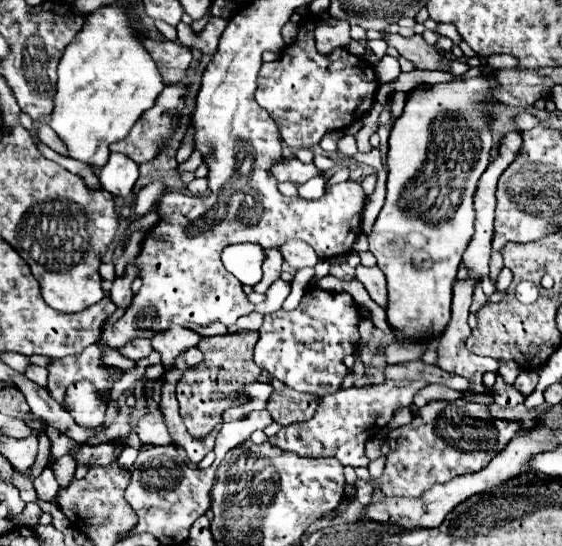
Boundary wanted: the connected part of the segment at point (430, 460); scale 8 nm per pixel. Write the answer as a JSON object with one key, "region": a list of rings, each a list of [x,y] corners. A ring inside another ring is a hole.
{"region":[[[458,399],[458,401],[452,401],[452,403],[430,401],[428,405],[424,405],[420,409],[414,409],[414,421],[410,425],[392,429],[388,433],[388,443],[390,443],[392,451],[390,451],[390,455],[386,459],[386,467],[384,467],[382,477],[368,479],[367,481],[358,478],[354,498],[362,505],[368,505],[371,502],[371,489],[372,491],[378,489],[382,495],[388,495],[388,497],[416,497],[416,495],[422,495],[428,487],[432,487],[438,481],[450,481],[454,477],[480,471],[518,433],[520,433],[520,427],[516,423],[496,421],[488,413],[488,405],[472,403],[472,401],[466,401],[466,399]]]}

